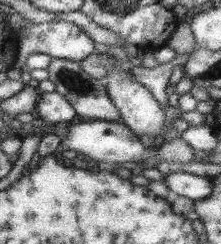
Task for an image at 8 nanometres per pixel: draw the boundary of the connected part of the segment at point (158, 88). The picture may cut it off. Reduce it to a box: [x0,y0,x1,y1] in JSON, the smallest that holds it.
[128,54,190,107]

